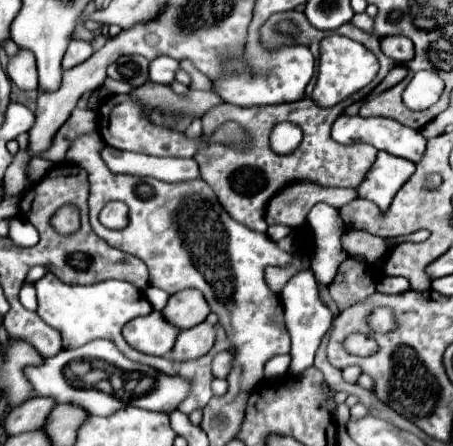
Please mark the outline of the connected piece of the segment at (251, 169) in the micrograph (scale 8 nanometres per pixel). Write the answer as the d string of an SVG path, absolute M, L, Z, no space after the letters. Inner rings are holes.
M365 87L353 95L353 99L341 101L335 107L323 109L315 105L311 99L299 99L295 103L281 103L281 105L263 105L263 107L239 107L231 103L221 103L207 111L203 115L203 137L209 139L219 125L227 121L235 121L243 127L243 131L249 135L249 141L243 149L239 147L201 147L195 153L195 161L201 169L201 179L211 185L215 195L219 197L219 203L227 213L239 221L241 225L247 225L251 231L265 233L267 223L263 219L267 201L279 191L283 185L291 181L315 181L319 185L331 185L331 187L357 187L363 179L363 173L374 163L378 150L372 145L354 142L349 145L338 144L331 141L331 123L345 111L347 105L365 99L373 89ZM277 123L295 123L303 131L301 145L289 153L289 155L277 155L271 149L269 133Z

